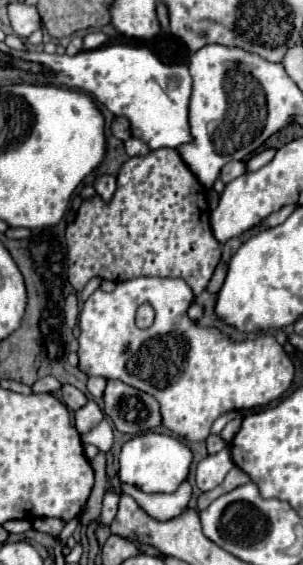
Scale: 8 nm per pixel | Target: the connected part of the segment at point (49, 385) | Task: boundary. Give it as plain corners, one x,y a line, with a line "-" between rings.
47,376
47,378
39,378
39,382
35,382
31,386
33,392
57,392
61,388
61,382
53,376

